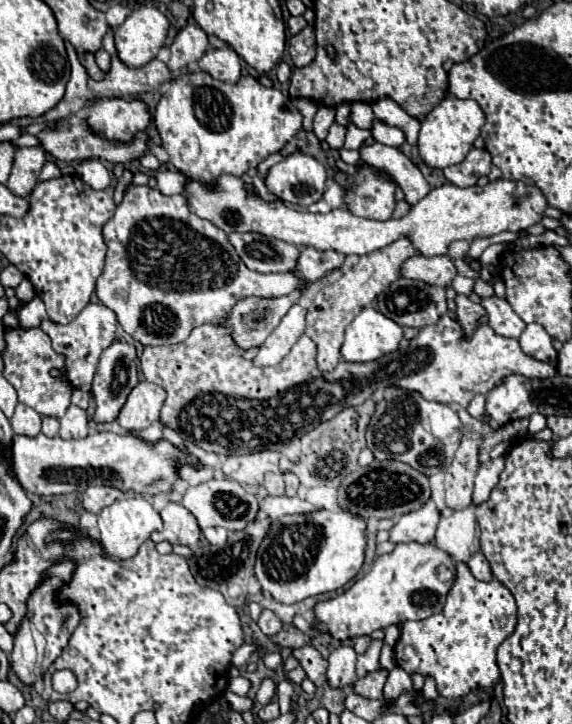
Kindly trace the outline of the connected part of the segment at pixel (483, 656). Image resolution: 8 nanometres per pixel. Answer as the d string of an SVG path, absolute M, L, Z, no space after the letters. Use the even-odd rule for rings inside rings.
M455 562L457 576L455 582L447 594L445 606L439 614L433 614L419 622L403 622L403 636L399 636L397 644L393 646L393 658L399 668L403 668L407 674L421 674L431 676L437 684L439 696L445 698L461 698L477 688L491 688L501 680L501 670L497 666L497 648L503 644L505 638L509 638L517 624L517 606L513 600L513 594L497 580L477 580L469 566L463 562Z

